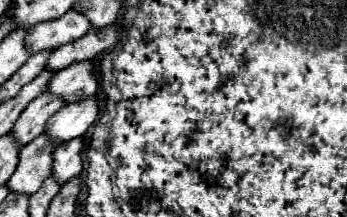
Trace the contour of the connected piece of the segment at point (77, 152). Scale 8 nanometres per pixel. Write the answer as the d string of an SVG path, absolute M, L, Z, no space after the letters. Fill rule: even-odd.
M83 138L69 140L63 146L59 146L53 152L53 166L51 166L51 178L57 180L57 184L67 184L73 176L81 174L83 170L83 154L85 142Z

